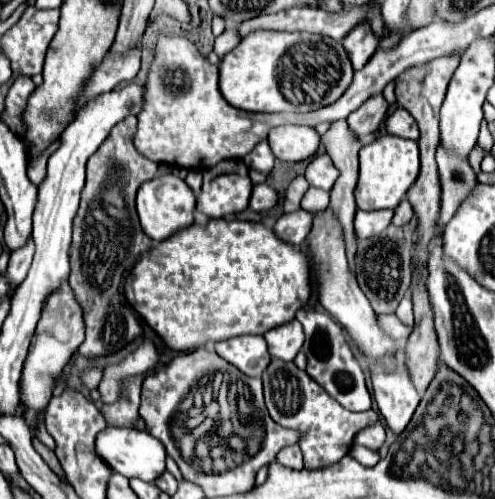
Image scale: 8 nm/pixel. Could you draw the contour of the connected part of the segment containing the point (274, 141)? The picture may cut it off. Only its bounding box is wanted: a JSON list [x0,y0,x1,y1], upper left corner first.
[269,125,321,161]

